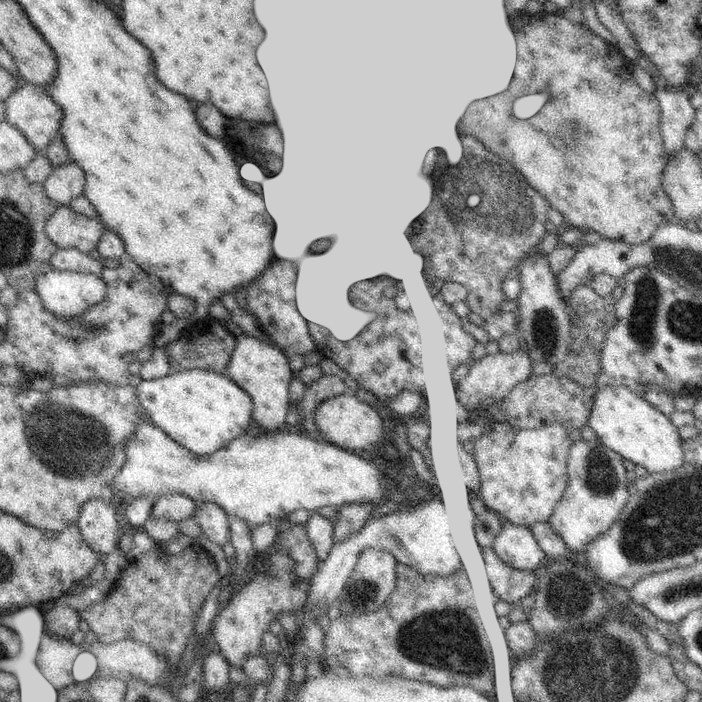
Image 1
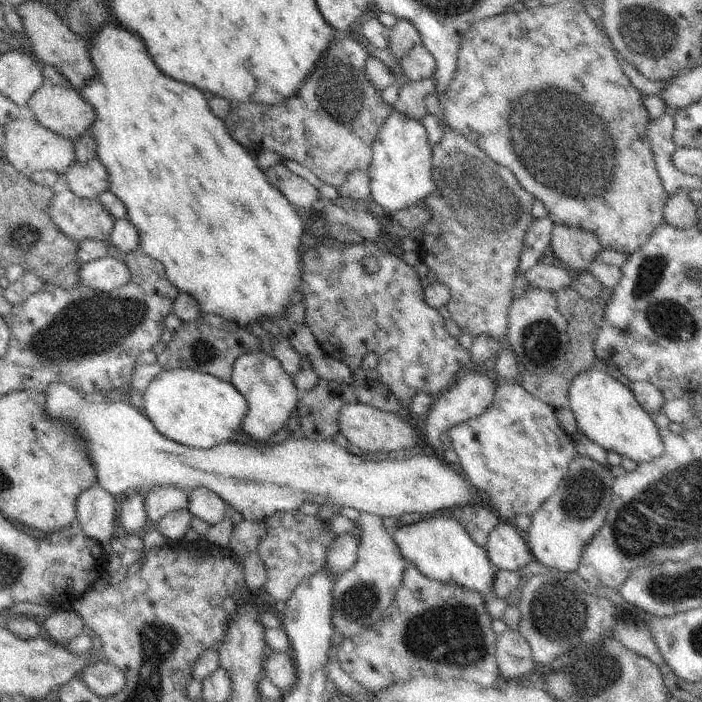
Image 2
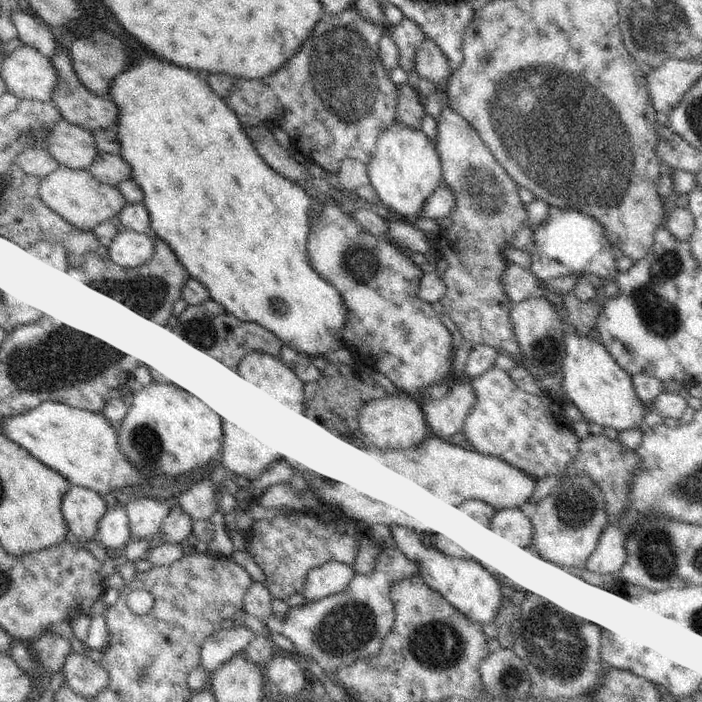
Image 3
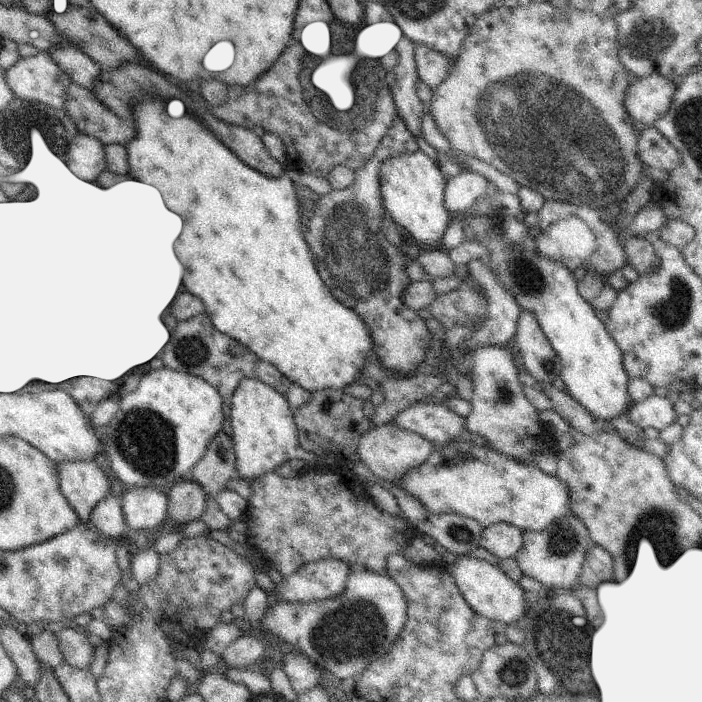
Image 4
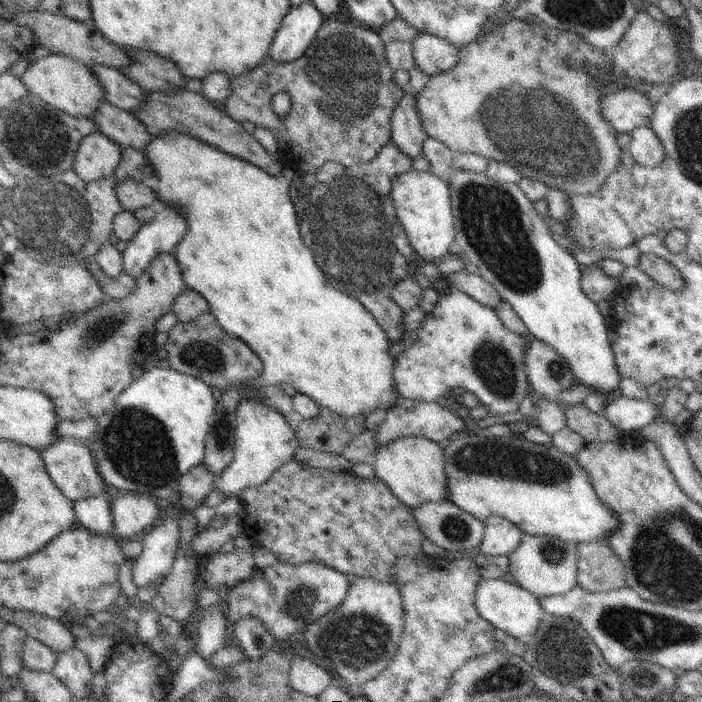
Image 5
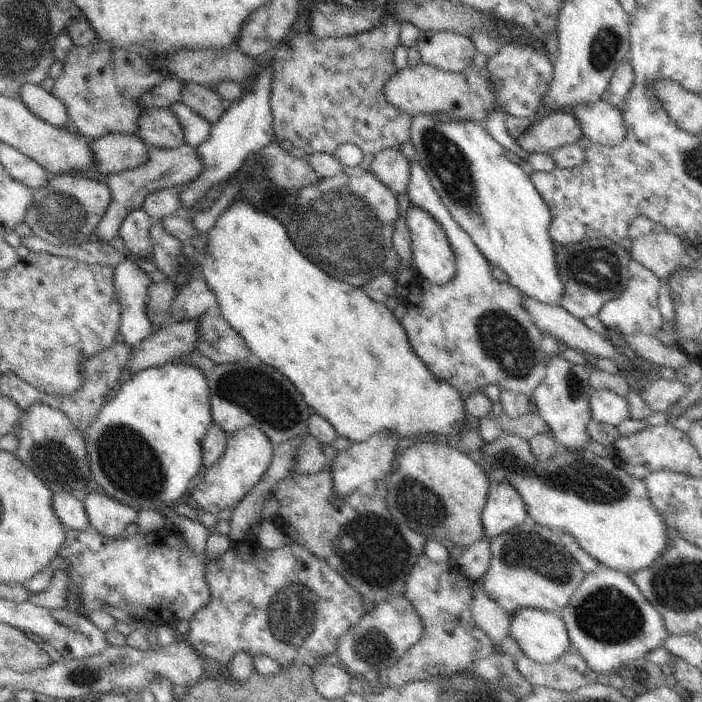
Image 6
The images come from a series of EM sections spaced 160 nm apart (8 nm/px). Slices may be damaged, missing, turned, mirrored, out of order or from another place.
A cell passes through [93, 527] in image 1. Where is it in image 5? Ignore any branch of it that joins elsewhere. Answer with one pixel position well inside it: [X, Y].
[71, 463]

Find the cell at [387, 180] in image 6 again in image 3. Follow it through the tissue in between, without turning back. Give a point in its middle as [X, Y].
[408, 36]

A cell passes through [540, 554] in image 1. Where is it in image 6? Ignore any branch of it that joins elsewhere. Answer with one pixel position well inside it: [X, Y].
[506, 510]

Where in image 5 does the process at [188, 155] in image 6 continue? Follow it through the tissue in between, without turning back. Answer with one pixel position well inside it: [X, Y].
[133, 166]

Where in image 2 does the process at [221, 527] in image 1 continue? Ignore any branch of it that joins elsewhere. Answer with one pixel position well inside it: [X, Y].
[203, 503]

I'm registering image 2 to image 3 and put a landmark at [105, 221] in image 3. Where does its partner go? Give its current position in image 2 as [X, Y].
[96, 237]

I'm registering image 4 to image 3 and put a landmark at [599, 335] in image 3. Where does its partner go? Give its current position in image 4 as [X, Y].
[598, 337]

